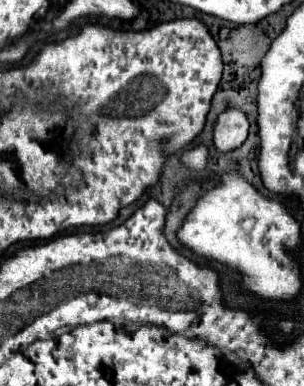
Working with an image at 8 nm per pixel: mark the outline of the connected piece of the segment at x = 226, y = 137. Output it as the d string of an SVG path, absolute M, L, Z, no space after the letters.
M227 108L217 118L213 142L217 150L229 152L229 150L239 148L245 142L247 132L249 132L247 114L241 108Z

